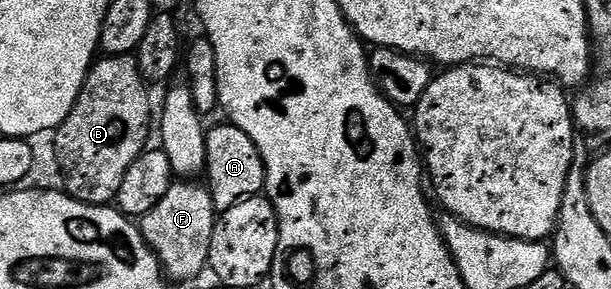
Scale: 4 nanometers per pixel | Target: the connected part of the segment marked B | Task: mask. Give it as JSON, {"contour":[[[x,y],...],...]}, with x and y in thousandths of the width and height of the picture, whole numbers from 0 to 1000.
{"contour":[[[183,187],[178,194],[167,194],[155,211],[154,225],[147,235],[147,260],[141,266],[141,287],[134,294],[131,332],[124,346],[124,360],[118,374],[118,388],[111,405],[101,419],[100,436],[95,439],[88,478],[88,519],[95,529],[95,574],[101,585],[101,602],[108,612],[108,644],[105,640],[106,668],[113,671],[116,685],[131,692],[146,713],[172,713],[185,702],[191,689],[196,664],[196,637],[203,626],[203,595],[209,595],[209,581],[216,581],[219,557],[242,516],[239,491],[249,478],[249,408],[245,422],[245,325],[242,315],[242,291],[229,263],[229,235],[226,232],[226,204],[219,187]]]}

